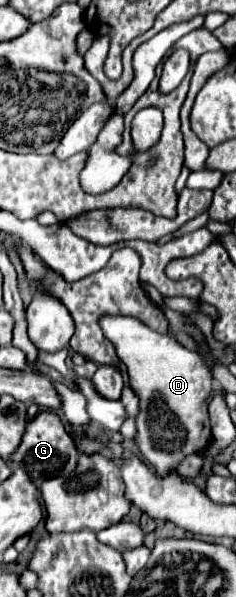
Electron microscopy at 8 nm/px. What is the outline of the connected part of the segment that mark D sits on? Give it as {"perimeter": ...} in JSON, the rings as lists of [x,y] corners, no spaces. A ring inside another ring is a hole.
{"perimeter":[[[105,316],[101,318],[101,328],[115,344],[119,358],[127,366],[129,384],[141,400],[135,444],[143,460],[149,462],[157,474],[175,472],[177,462],[185,458],[185,454],[203,450],[211,438],[205,398],[211,392],[213,378],[201,354],[189,352],[173,338],[149,330],[137,318]]]}

